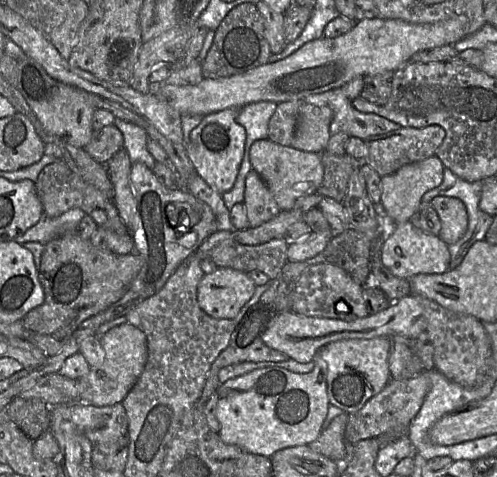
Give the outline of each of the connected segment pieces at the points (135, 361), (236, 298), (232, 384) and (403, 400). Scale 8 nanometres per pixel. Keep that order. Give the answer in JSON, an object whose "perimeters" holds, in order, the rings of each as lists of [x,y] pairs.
{"perimeters":[[[[126,322],[107,331],[99,337],[99,341],[104,351],[104,360],[78,379],[79,402],[93,406],[122,404],[145,367],[148,355],[146,335]]],[[[216,267],[200,280],[197,301],[200,308],[213,318],[234,319],[253,296],[255,287],[247,272]]],[[[277,366],[257,369],[227,380],[219,385],[216,392],[218,394],[216,417],[220,424],[218,434],[222,441],[269,458],[278,450],[308,445],[315,441],[322,432],[330,405],[326,377],[320,366],[314,366],[308,373],[295,373]]],[[[425,371],[408,379],[390,380],[378,396],[370,398],[357,412],[348,414],[346,442],[353,445],[367,438],[407,435],[409,425],[420,410],[429,389],[430,379]]]]}

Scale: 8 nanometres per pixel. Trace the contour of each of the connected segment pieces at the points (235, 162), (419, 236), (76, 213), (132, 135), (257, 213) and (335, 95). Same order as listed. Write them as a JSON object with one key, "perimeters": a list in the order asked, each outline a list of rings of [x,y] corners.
{"perimeters":[[[[228,108],[205,115],[189,136],[186,153],[198,174],[211,188],[220,194],[229,191],[235,184],[243,159],[246,131],[237,122],[239,109]]],[[[407,221],[390,226],[380,248],[380,260],[394,276],[408,280],[418,274],[442,274],[448,271],[450,253],[448,245],[438,236],[424,233]]],[[[73,208],[58,217],[49,217],[45,213],[39,221],[25,233],[14,238],[14,241],[23,245],[26,242],[40,242],[46,244],[50,240],[66,233],[71,233],[74,227],[86,213],[79,208]]],[[[116,118],[114,125],[121,131],[124,139],[123,148],[128,153],[131,163],[141,162],[153,169],[156,161],[147,149],[148,135],[136,124]]],[[[253,169],[245,178],[244,200],[242,203],[250,227],[258,227],[281,212],[265,181]]],[[[341,88],[313,94],[301,100],[304,104],[329,106],[333,111],[330,134],[345,133],[349,137],[365,140],[369,137],[385,134],[401,128],[391,120],[374,113],[363,113],[355,109]]]]}

